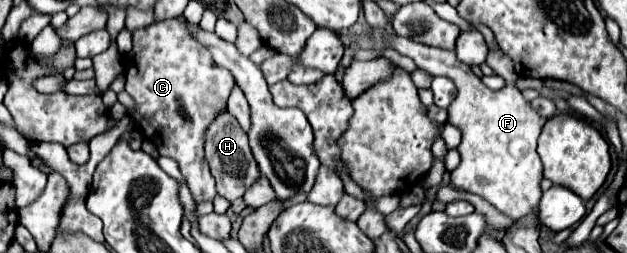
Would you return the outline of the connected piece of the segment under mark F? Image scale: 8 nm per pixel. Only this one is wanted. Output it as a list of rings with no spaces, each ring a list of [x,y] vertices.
[[[396,33],[386,37],[386,47],[410,57],[430,75],[444,75],[456,83],[458,95],[448,107],[448,123],[462,131],[462,143],[458,145],[462,161],[450,173],[452,185],[460,191],[480,195],[514,221],[536,211],[542,197],[542,161],[536,153],[536,139],[546,119],[536,115],[518,91],[516,83],[506,83],[504,89],[490,91],[468,65],[456,61],[454,51],[422,45]]]

